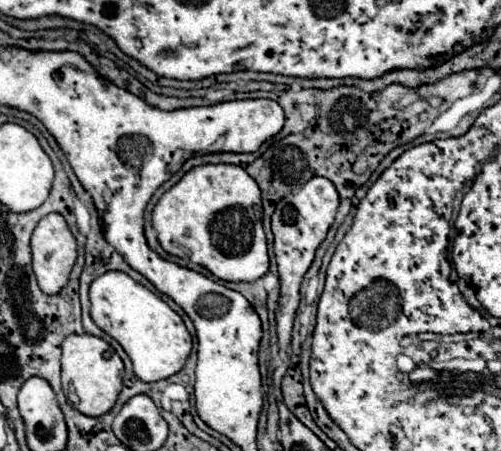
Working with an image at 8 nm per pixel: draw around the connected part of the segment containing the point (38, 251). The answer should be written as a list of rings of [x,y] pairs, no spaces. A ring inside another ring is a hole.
[[[50,213],[44,219],[40,219],[40,223],[36,225],[36,229],[32,233],[30,247],[32,247],[32,267],[34,267],[36,279],[40,281],[38,283],[40,289],[46,295],[60,293],[60,289],[66,285],[70,271],[74,267],[74,261],[76,261],[76,241],[74,241],[64,217],[58,213]]]

